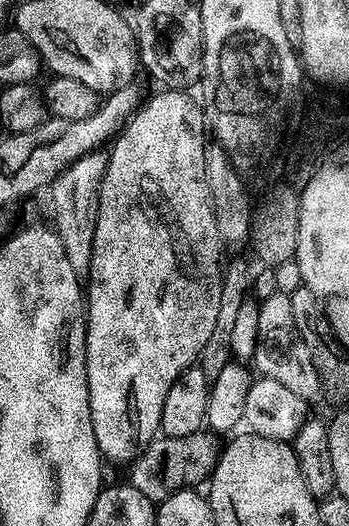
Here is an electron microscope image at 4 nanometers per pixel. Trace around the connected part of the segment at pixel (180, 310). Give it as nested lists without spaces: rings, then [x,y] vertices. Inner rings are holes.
[[[158,90],[154,97],[147,99],[142,107],[134,113],[130,121],[125,124],[122,131],[114,137],[108,148],[108,170],[104,170],[104,182],[100,186],[100,206],[99,217],[96,218],[95,240],[92,242],[91,266],[88,275],[88,283],[84,288],[84,303],[86,305],[86,377],[88,378],[88,394],[90,395],[90,417],[92,418],[92,430],[94,437],[98,443],[98,450],[102,453],[107,461],[110,460],[114,464],[126,464],[138,459],[142,455],[142,451],[156,439],[160,432],[160,410],[164,410],[164,398],[168,394],[168,390],[172,390],[172,382],[176,382],[176,378],[180,378],[183,370],[191,367],[199,359],[202,347],[211,337],[212,330],[215,329],[216,318],[220,309],[221,286],[223,279],[223,265],[218,265],[218,248],[220,249],[220,241],[218,239],[218,231],[216,230],[216,222],[214,221],[214,205],[210,202],[210,187],[206,181],[206,146],[208,143],[208,121],[204,115],[203,109],[200,107],[199,101],[190,97],[191,93],[186,90]]]

